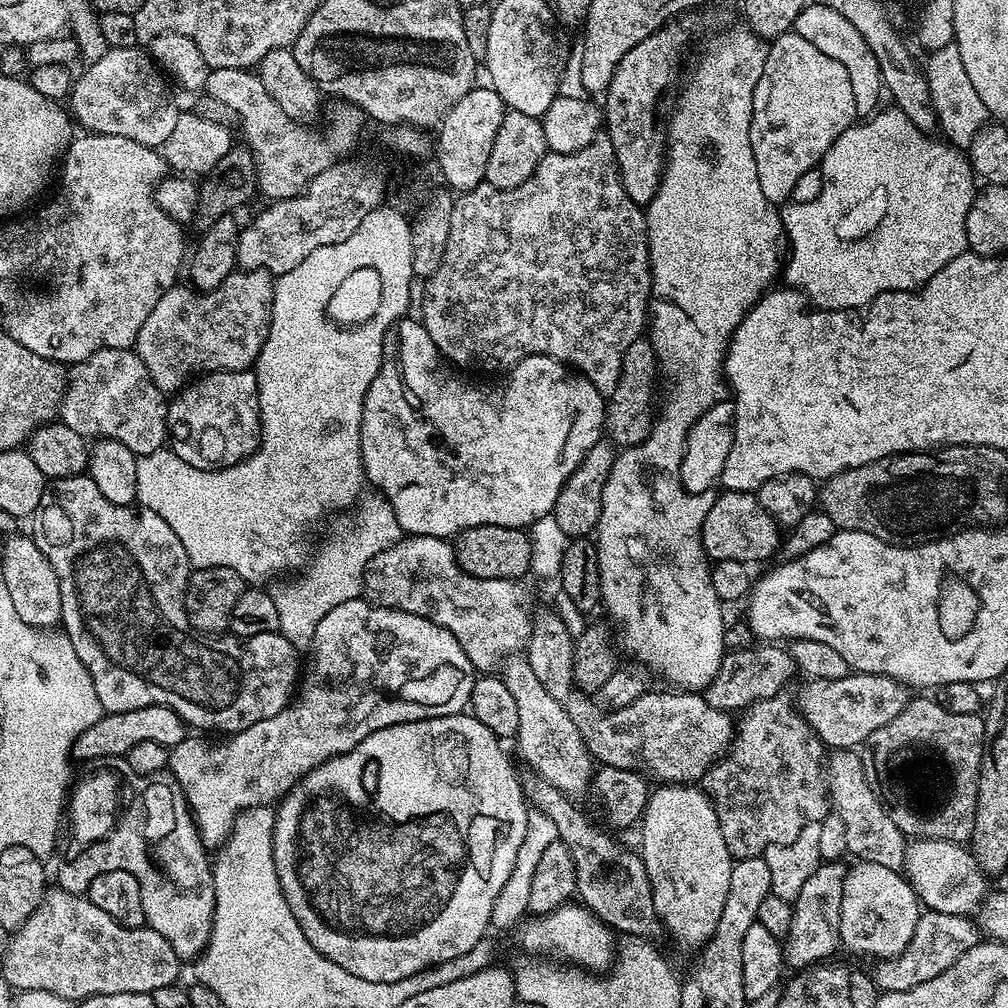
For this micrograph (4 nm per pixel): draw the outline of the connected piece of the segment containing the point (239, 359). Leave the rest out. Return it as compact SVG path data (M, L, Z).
M237 270L231 272L212 292L173 286L166 294L162 294L162 298L158 298L158 306L150 310L150 318L146 318L142 330L138 330L134 345L134 351L142 358L150 378L154 378L154 386L158 386L165 394L175 394L189 382L210 372L243 373L244 368L251 369L262 350L270 326L273 283L271 272Z

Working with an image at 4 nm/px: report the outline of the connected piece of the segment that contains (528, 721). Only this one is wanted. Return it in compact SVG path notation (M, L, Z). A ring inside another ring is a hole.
M523 655L509 656L504 661L502 679L518 709L518 734L514 744L520 747L520 756L528 763L525 765L569 798L577 798L584 791L587 793L592 782L594 761L578 726L574 726L562 705L543 689L542 682L538 682L534 670L530 670L530 662Z

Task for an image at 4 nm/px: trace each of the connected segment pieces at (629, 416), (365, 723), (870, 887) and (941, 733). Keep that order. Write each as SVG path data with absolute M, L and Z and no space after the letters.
M641 338L630 342L630 347L626 349L626 354L622 354L622 370L618 378L618 386L612 396L607 397L606 407L604 409L604 432L607 439L611 440L613 445L621 449L632 448L636 444L641 444L643 440L652 432L654 423L654 404L652 408L652 399L657 399L658 388L656 392L656 380L658 384L658 361L656 352L652 348L651 340Z
M364 598L342 602L338 606L334 606L334 610L330 610L330 614L326 614L326 618L322 618L322 622L318 622L318 630L314 630L314 642L310 649L310 655L312 657L308 660L308 669L305 672L303 669L302 679L299 681L292 699L281 712L274 714L274 718L254 722L254 726L250 726L246 730L225 735L223 738L217 739L220 740L217 744L203 740L200 737L203 735L200 734L185 735L184 739L173 743L168 754L167 771L178 782L178 786L186 798L188 809L191 810L192 817L196 819L196 828L200 831L200 840L204 843L205 849L219 849L220 845L228 839L228 835L232 833L236 817L241 812L268 806L264 804L273 803L272 805L275 805L284 799L287 792L307 772L314 770L320 764L325 764L331 756L341 756L354 750L354 746L358 746L358 742L362 742L362 738L370 738L370 734L374 734L386 726L398 726L402 722L418 722L426 718L461 715L469 707L472 699L472 681L474 679L472 663L470 658L466 658L466 652L462 650L462 646L458 646L458 640L448 630L416 614L403 612L397 608L382 608Z
M865 860L853 865L848 868L842 886L840 943L860 956L876 956L877 961L893 960L906 950L914 926L918 926L922 905L912 885L897 869Z
M934 698L928 700L909 699L908 704L902 710L902 714L898 714L892 721L886 722L886 726L882 726L879 730L874 730L874 734L870 734L870 738L866 741L866 749L872 755L872 760L876 763L876 776L874 772L874 784L878 789L878 795L884 809L890 814L890 818L894 822L894 826L898 826L898 830L906 838L912 840L945 840L946 842L954 842L955 844L967 845L972 839L972 831L974 830L974 814L978 806L978 778L980 777L980 763L984 757L984 716L980 714L950 714L950 710L946 710Z

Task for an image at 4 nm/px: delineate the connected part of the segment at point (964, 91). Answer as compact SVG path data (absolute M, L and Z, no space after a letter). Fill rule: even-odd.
M953 42L943 47L942 50L931 53L928 62L924 64L925 76L930 86L931 102L935 108L937 127L943 136L953 147L966 150L972 144L973 138L978 130L984 127L989 119L988 108L983 105L982 98L978 95L978 90L971 85L970 78L967 77L966 66L962 63L962 56L958 51L958 46Z

